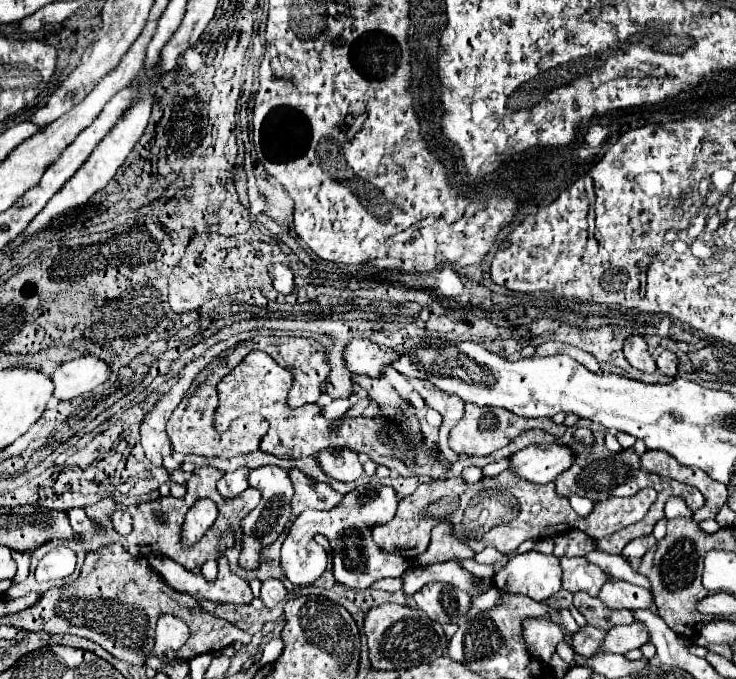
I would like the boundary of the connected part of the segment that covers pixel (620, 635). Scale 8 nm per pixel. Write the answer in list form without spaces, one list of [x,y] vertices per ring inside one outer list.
[[[635,621],[631,625],[619,625],[619,627],[613,627],[611,631],[607,631],[603,645],[601,645],[601,651],[605,651],[605,653],[627,653],[631,649],[639,649],[647,641],[649,641],[649,635]]]

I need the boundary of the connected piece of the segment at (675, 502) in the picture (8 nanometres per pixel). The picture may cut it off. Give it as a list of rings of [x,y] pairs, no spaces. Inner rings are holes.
[[[671,497],[667,503],[665,503],[665,517],[667,519],[687,519],[691,517],[691,509],[685,505],[683,499],[679,497]]]

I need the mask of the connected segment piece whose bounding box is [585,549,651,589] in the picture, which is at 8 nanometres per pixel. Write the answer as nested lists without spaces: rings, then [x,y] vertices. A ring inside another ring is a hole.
[[[593,549],[585,555],[591,563],[595,563],[597,567],[601,567],[601,571],[605,571],[609,577],[615,577],[615,579],[623,579],[623,581],[629,581],[633,585],[639,585],[639,587],[645,587],[649,589],[649,581],[631,569],[629,561],[623,559],[621,555],[613,555],[613,553],[605,553],[605,551],[599,551],[599,549]]]

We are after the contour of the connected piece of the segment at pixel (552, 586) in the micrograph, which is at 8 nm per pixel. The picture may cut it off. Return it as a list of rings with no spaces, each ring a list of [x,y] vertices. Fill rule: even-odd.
[[[537,551],[515,553],[493,575],[493,585],[503,593],[517,593],[535,601],[545,601],[561,589],[559,559]]]

